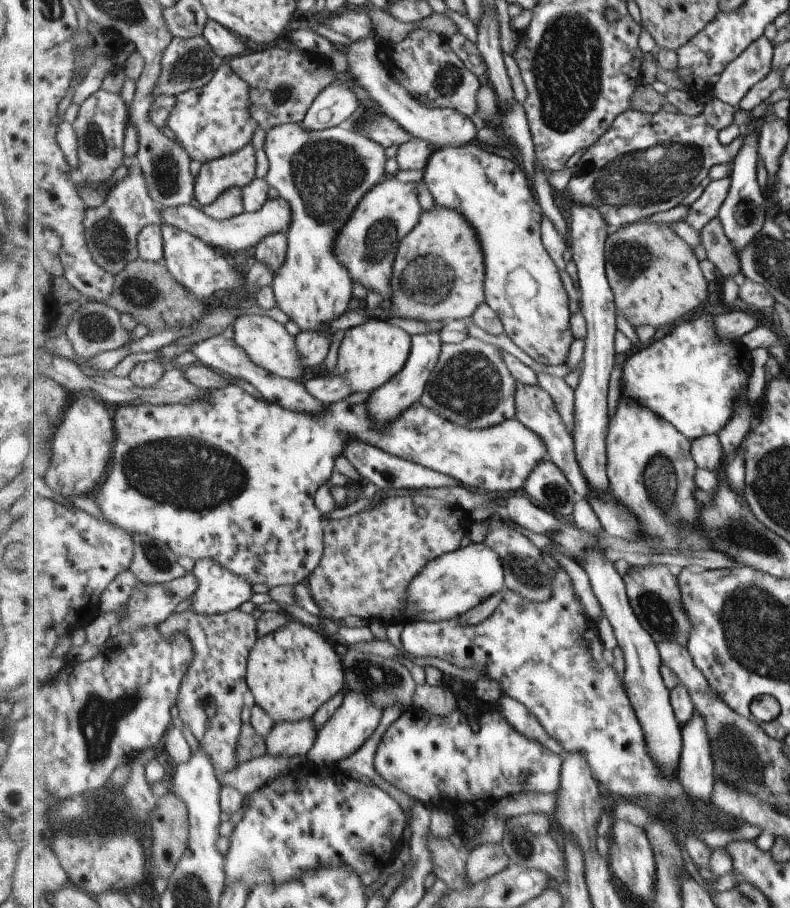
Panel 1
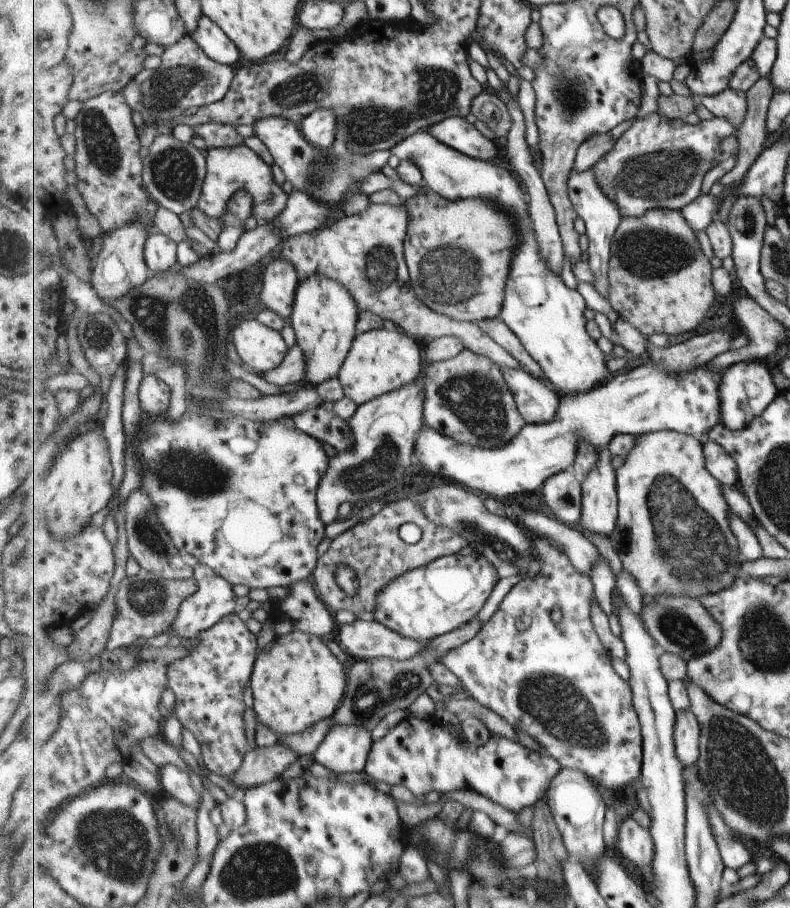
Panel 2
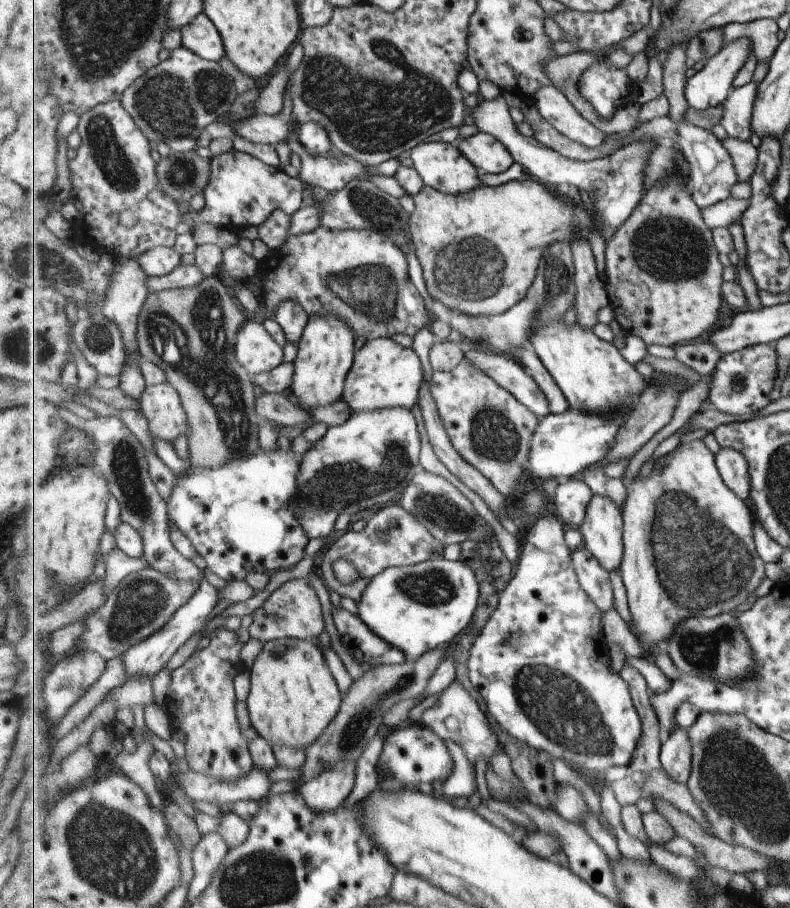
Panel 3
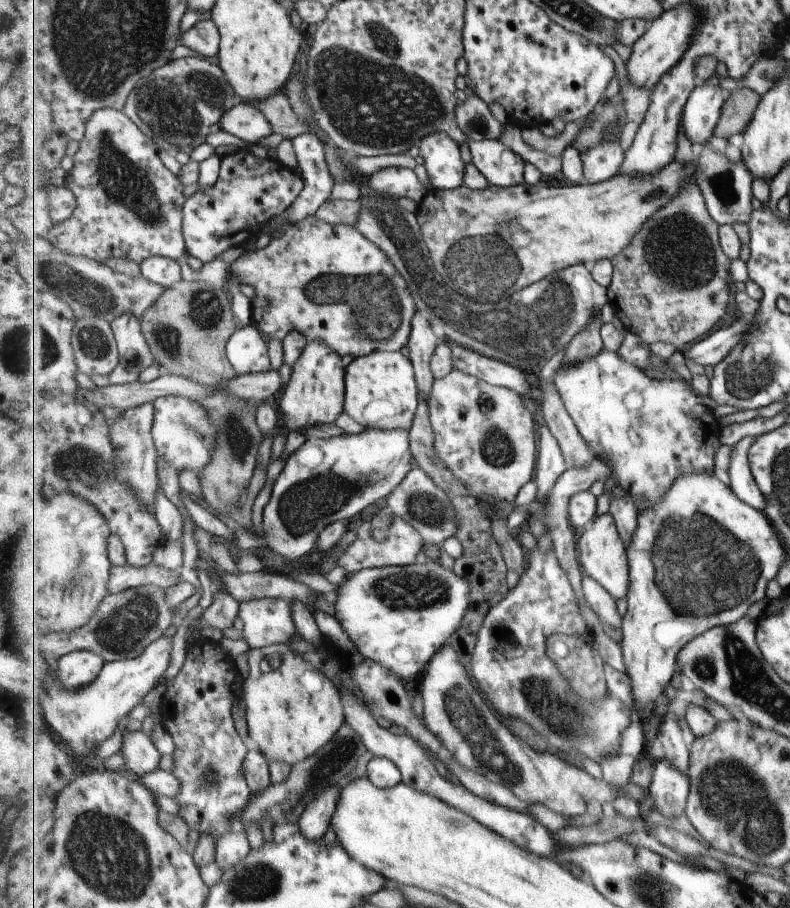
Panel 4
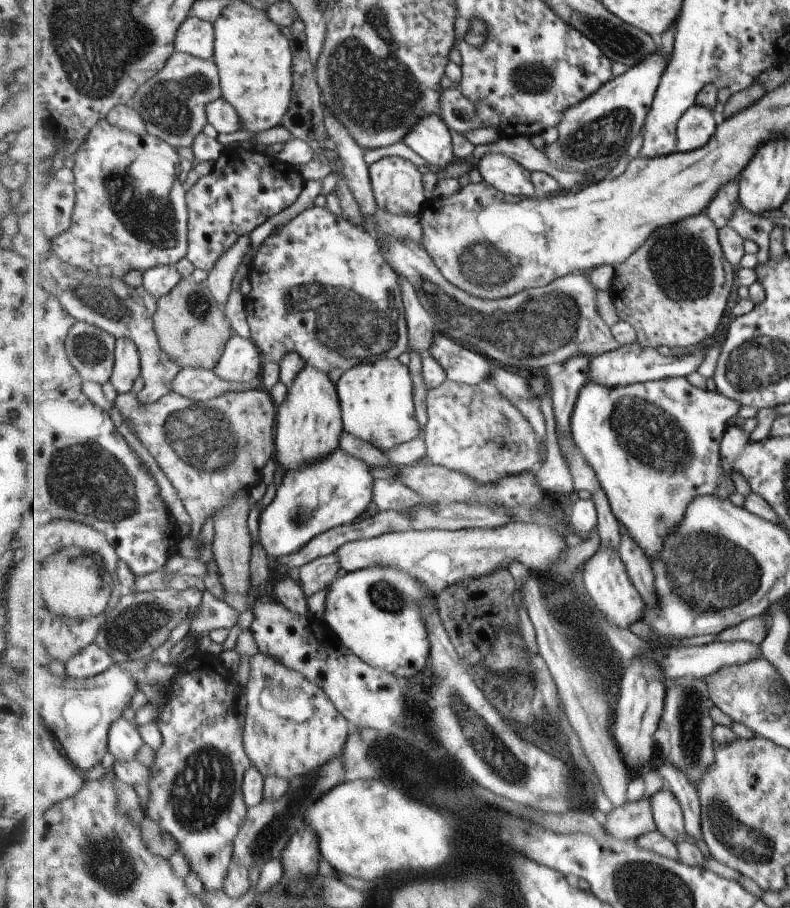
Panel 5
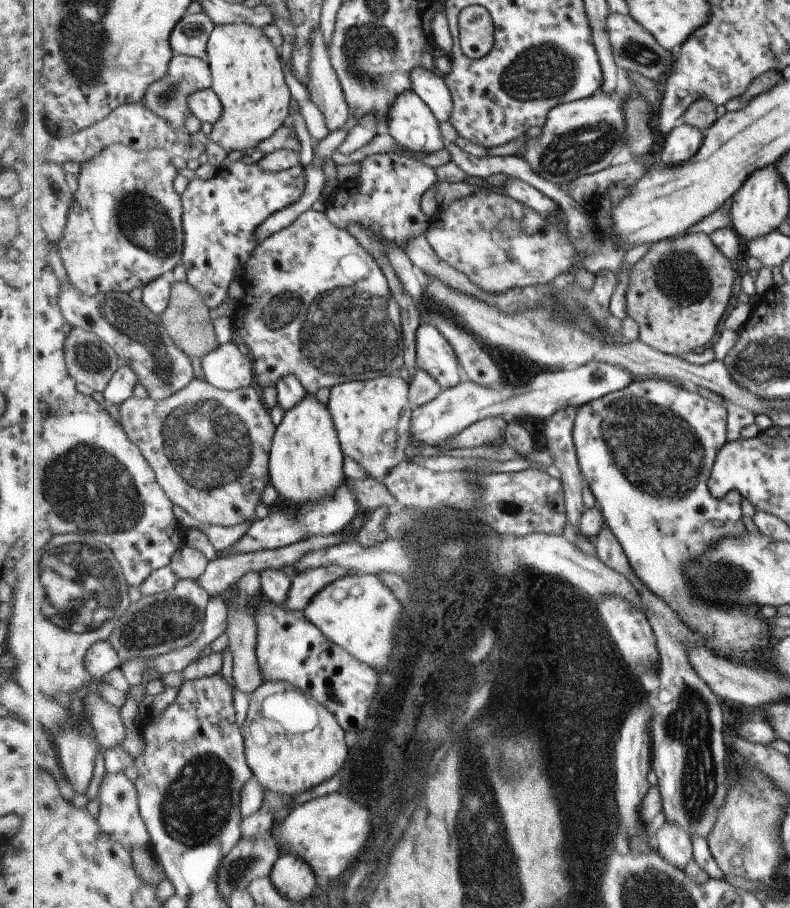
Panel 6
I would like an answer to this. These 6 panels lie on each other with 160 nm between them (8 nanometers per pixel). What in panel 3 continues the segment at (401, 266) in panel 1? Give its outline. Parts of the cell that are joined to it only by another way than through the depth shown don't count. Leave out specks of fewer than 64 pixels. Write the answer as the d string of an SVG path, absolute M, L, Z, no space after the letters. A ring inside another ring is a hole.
M526 177L522 181L512 181L500 186L481 186L477 190L471 190L465 194L457 195L447 195L435 190L431 186L425 186L419 194L413 196L414 210L411 213L410 219L410 233L413 236L413 243L416 251L416 256L420 266L422 267L422 274L424 275L424 282L426 283L426 288L428 289L428 294L433 300L439 301L449 310L455 310L461 314L467 314L468 316L489 316L503 314L504 312L509 312L510 308L514 308L519 302L522 302L531 286L534 285L537 279L537 274L539 273L539 266L542 266L542 259L544 254L548 249L550 249L551 244L555 242L571 242L571 238L587 238L589 242L589 236L591 236L591 228L595 226L596 230L603 232L601 230L601 222L599 222L599 214L597 210L589 210L585 204L577 204L573 198L559 198L557 194L554 193L554 187L552 187L552 192L549 190L549 185L544 185L540 181L534 178Z

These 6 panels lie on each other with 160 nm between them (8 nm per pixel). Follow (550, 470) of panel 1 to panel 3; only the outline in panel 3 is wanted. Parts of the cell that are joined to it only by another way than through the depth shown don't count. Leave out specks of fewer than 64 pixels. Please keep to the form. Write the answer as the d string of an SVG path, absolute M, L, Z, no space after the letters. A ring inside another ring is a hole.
M561 480L553 502L554 513L569 526L580 527L594 496L594 491L583 480Z

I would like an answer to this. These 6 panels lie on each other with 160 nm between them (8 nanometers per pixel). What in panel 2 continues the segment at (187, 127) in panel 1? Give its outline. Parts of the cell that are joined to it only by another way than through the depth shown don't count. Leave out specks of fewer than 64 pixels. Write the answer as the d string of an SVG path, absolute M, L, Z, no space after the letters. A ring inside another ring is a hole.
M207 122L193 128L193 132L205 141L207 150L245 145L245 138L233 124Z

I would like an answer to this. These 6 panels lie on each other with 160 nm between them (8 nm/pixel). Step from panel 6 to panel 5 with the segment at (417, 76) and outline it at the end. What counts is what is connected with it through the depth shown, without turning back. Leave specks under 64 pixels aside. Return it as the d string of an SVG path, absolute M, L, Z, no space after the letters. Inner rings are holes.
M456 84L442 90L440 116L457 133L484 126L474 102Z

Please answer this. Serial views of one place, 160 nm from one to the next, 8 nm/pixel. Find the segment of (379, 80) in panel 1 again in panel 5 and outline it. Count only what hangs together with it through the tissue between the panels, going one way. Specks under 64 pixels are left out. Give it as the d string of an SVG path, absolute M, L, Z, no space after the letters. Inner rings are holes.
M489 153L480 160L477 168L485 181L505 194L539 198L533 173L511 157Z

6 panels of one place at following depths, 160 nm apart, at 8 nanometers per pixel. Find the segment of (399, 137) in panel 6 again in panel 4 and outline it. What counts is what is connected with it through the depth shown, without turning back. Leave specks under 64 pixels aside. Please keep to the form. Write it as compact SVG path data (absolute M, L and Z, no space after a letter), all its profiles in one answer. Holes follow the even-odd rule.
M450 134L427 135L420 142L419 149L432 188L453 190L463 185L467 164L461 161L459 143Z

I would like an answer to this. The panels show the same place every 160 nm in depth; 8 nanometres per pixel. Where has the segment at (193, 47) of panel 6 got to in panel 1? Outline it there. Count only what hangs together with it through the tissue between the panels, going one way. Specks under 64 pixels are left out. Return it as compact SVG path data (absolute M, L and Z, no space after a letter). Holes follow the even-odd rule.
M209 20L203 36L211 44L213 50L223 59L233 60L247 52L245 38L237 35L234 31L228 30L215 20Z

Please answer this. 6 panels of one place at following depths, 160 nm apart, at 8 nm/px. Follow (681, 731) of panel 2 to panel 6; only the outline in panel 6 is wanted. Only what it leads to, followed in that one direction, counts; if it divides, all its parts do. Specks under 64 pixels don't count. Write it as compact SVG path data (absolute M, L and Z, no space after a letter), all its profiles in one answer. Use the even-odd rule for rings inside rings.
M665 821L665 824L655 834L655 848L673 866L680 869L694 859L692 838L685 829Z

